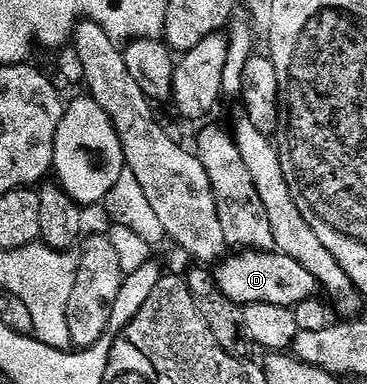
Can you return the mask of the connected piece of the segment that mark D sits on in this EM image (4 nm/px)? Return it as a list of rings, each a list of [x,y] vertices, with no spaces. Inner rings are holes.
[[[234,251],[217,262],[213,270],[216,283],[232,303],[243,307],[252,303],[272,303],[276,307],[293,309],[295,305],[304,303],[309,297],[318,297],[320,286],[316,275],[311,275],[303,265],[296,263],[296,259],[288,259],[288,255],[271,251],[268,253],[255,253],[253,251]]]

